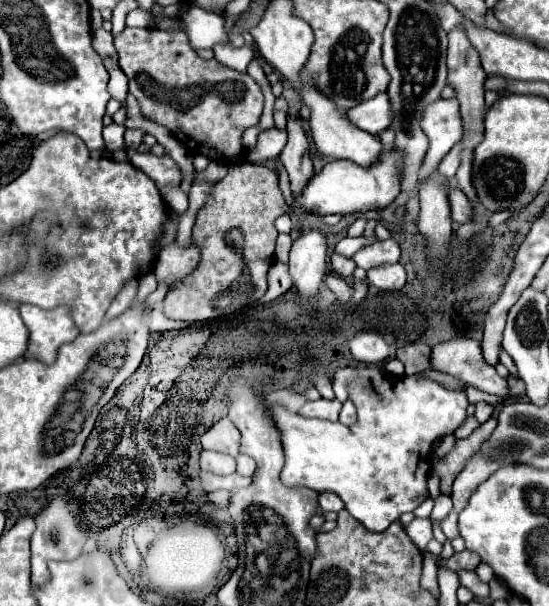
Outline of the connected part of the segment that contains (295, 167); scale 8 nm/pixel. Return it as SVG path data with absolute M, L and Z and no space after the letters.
M289 117L287 121L289 141L285 149L281 151L279 159L285 165L289 179L291 179L291 191L293 195L301 195L309 179L313 177L313 163L311 163L310 142L302 127L302 120L297 117Z

